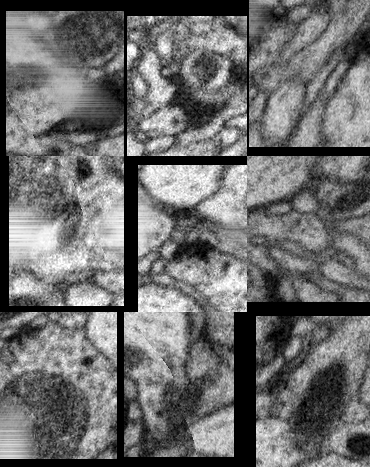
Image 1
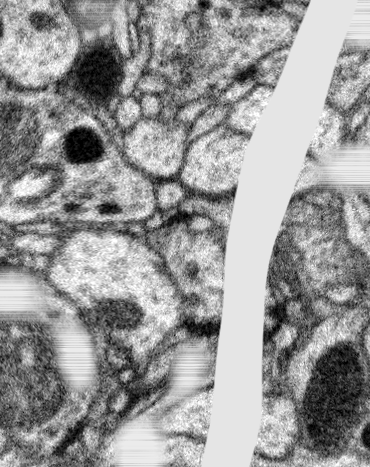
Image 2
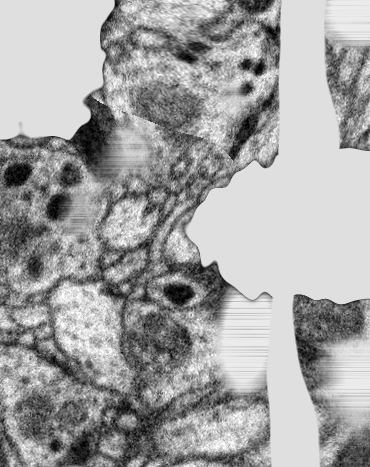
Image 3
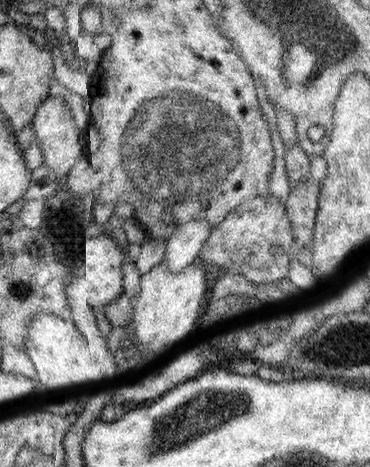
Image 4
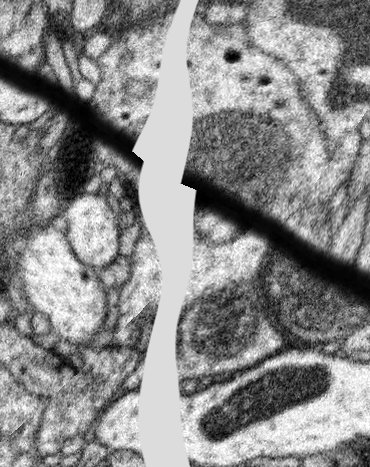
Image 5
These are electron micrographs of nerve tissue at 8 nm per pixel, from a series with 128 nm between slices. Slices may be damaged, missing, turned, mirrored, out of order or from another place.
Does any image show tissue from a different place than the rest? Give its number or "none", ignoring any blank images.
none

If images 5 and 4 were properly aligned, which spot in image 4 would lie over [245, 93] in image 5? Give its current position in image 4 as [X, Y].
[206, 74]

